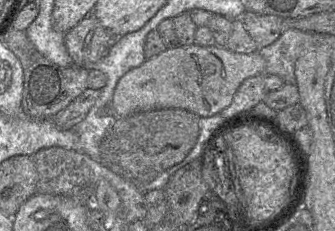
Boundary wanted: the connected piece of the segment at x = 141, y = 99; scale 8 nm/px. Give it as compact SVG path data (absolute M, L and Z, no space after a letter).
M178 45L167 48L160 54L146 59L140 66L129 70L117 82L112 98L112 106L117 117L151 110L178 108L192 112L199 117L210 117L227 108L241 83L252 76L263 75L266 61L258 51L244 54L228 50L221 46Z

